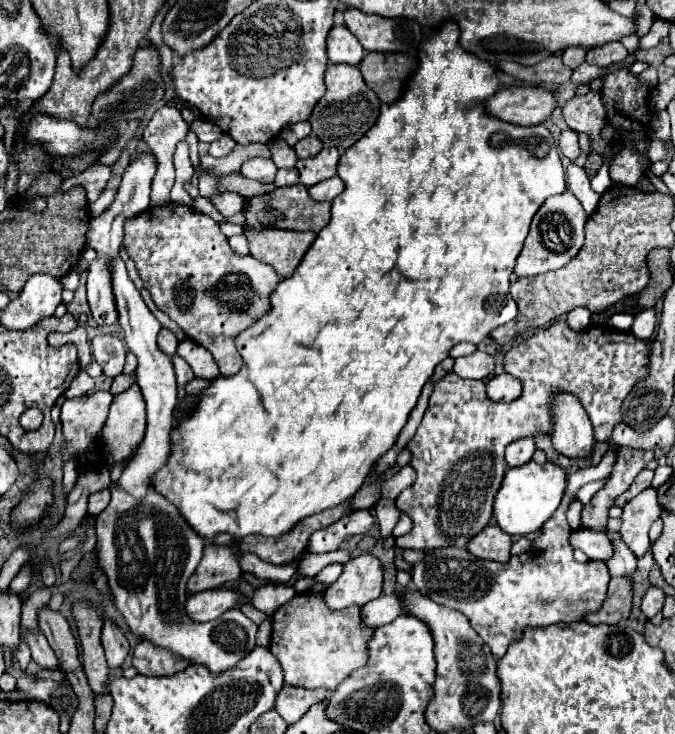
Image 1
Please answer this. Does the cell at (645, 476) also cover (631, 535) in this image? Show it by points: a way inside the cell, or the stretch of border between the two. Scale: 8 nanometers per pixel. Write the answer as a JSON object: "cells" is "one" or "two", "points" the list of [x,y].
{"cells":"two","points":[[622,508],[630,500],[633,500],[636,496],[638,496],[638,494],[645,492],[649,487],[651,487]]}

